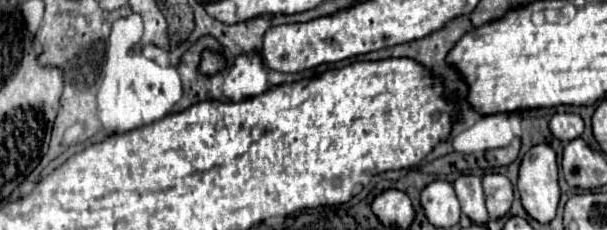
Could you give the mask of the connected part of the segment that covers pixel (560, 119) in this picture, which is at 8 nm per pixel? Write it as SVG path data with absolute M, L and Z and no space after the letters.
M555 113L551 117L551 121L549 121L549 129L559 141L567 143L571 139L581 137L583 119L579 115L575 115L575 113Z

